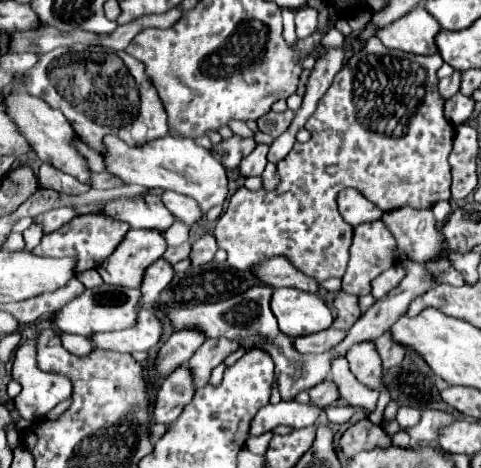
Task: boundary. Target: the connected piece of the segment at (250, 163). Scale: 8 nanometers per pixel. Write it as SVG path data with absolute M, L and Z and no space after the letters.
M258 144L242 162L240 162L240 172L242 176L258 176L264 172L266 168L266 154L268 154L268 148L266 144Z

